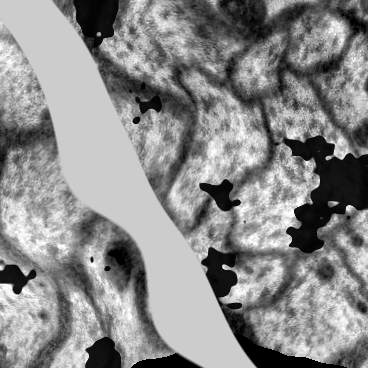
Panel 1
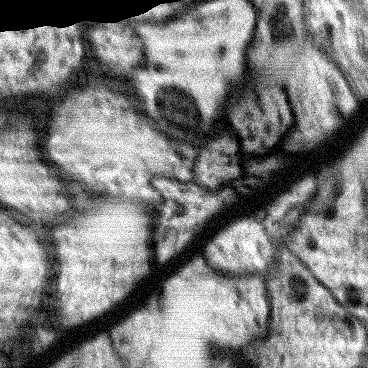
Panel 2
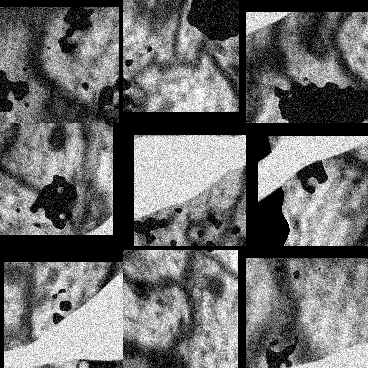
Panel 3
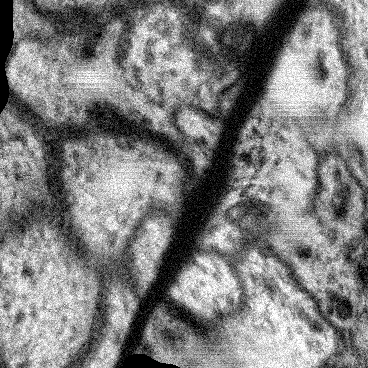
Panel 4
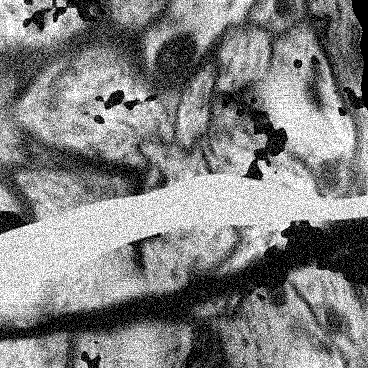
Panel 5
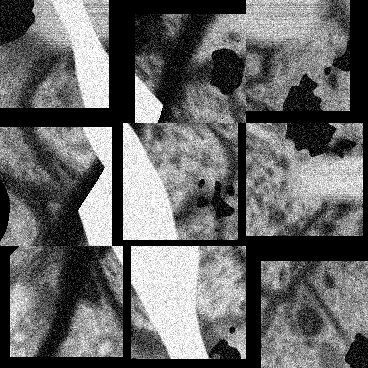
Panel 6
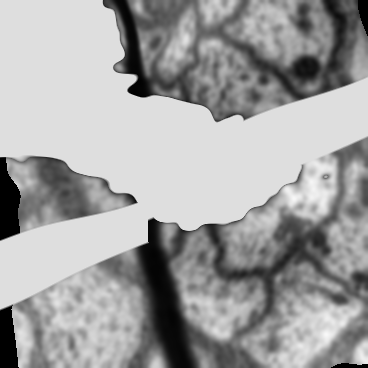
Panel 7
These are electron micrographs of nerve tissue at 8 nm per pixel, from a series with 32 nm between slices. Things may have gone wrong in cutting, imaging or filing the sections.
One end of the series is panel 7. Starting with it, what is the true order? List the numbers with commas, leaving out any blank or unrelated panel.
7, 4, 1, 3, 5, 2, 6

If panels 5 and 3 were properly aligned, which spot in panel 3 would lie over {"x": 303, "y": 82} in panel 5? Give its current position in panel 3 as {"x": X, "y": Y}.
{"x": 51, "y": 131}

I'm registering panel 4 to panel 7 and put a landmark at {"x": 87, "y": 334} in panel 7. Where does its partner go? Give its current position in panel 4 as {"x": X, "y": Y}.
{"x": 39, "y": 308}

